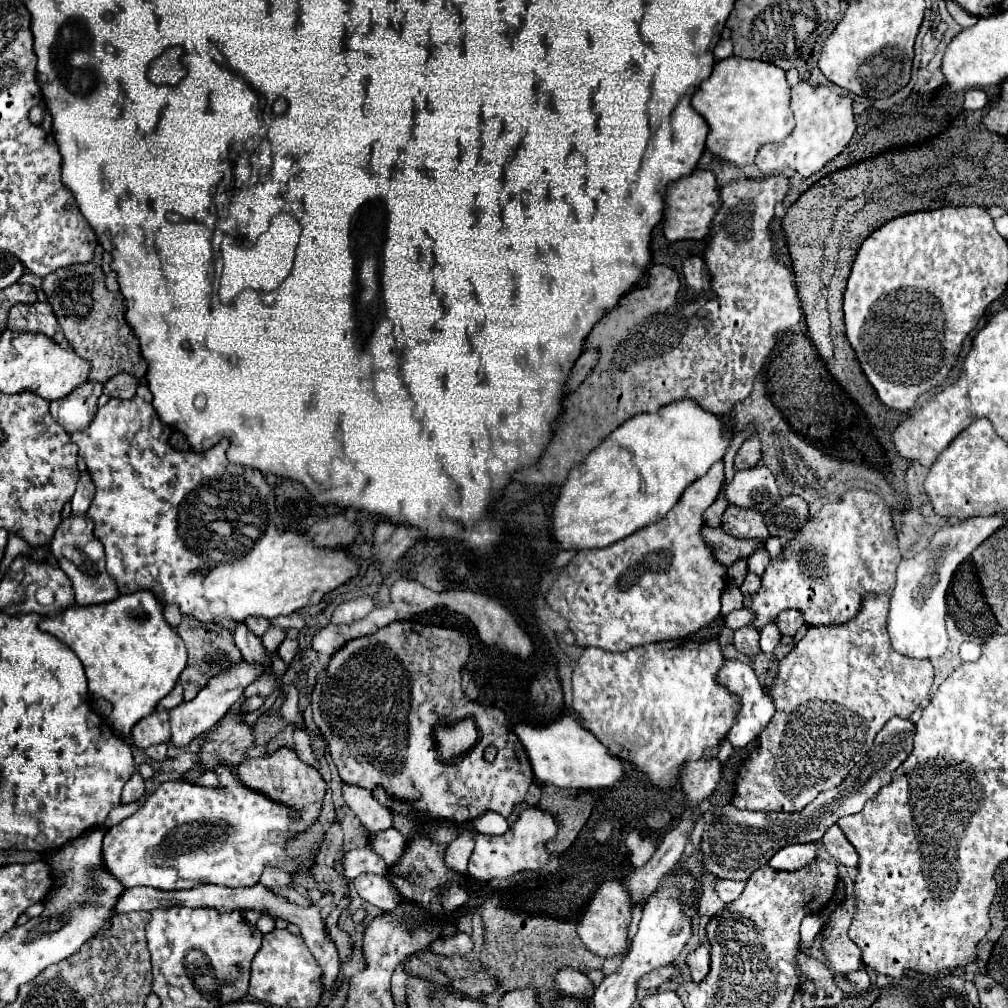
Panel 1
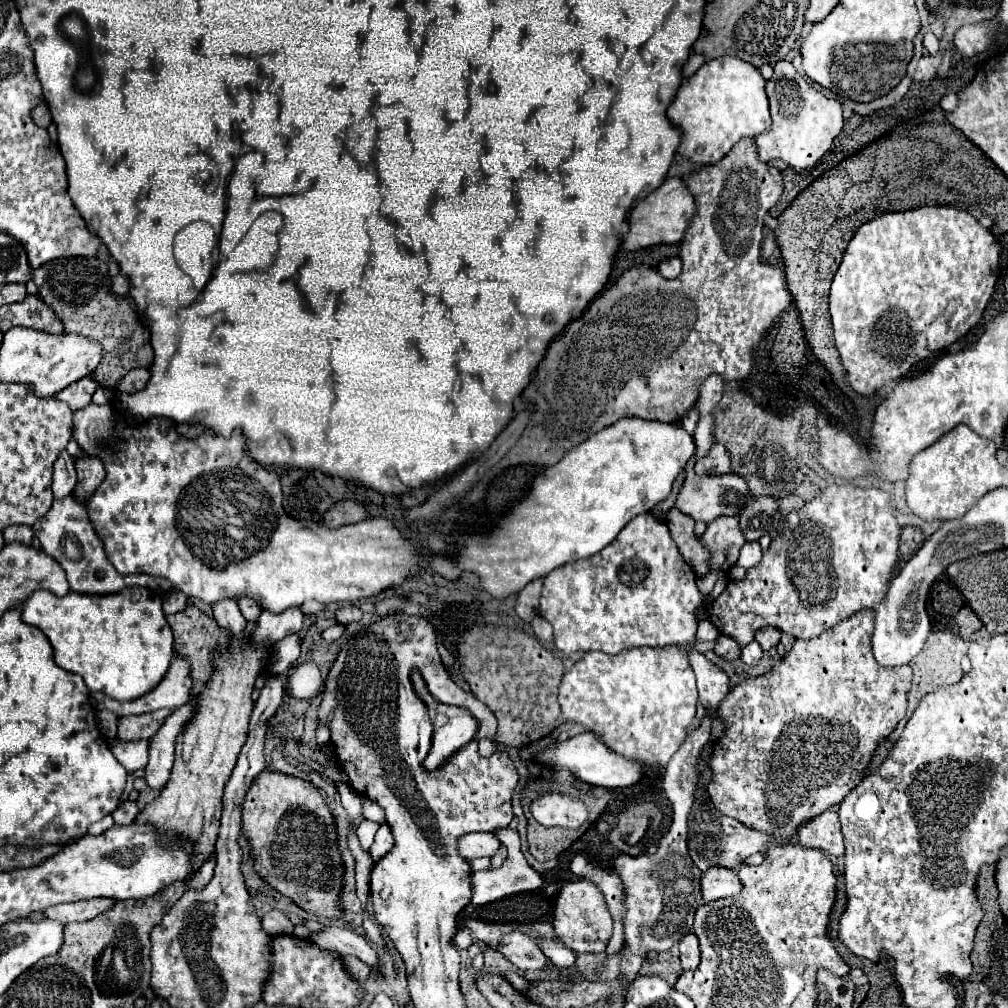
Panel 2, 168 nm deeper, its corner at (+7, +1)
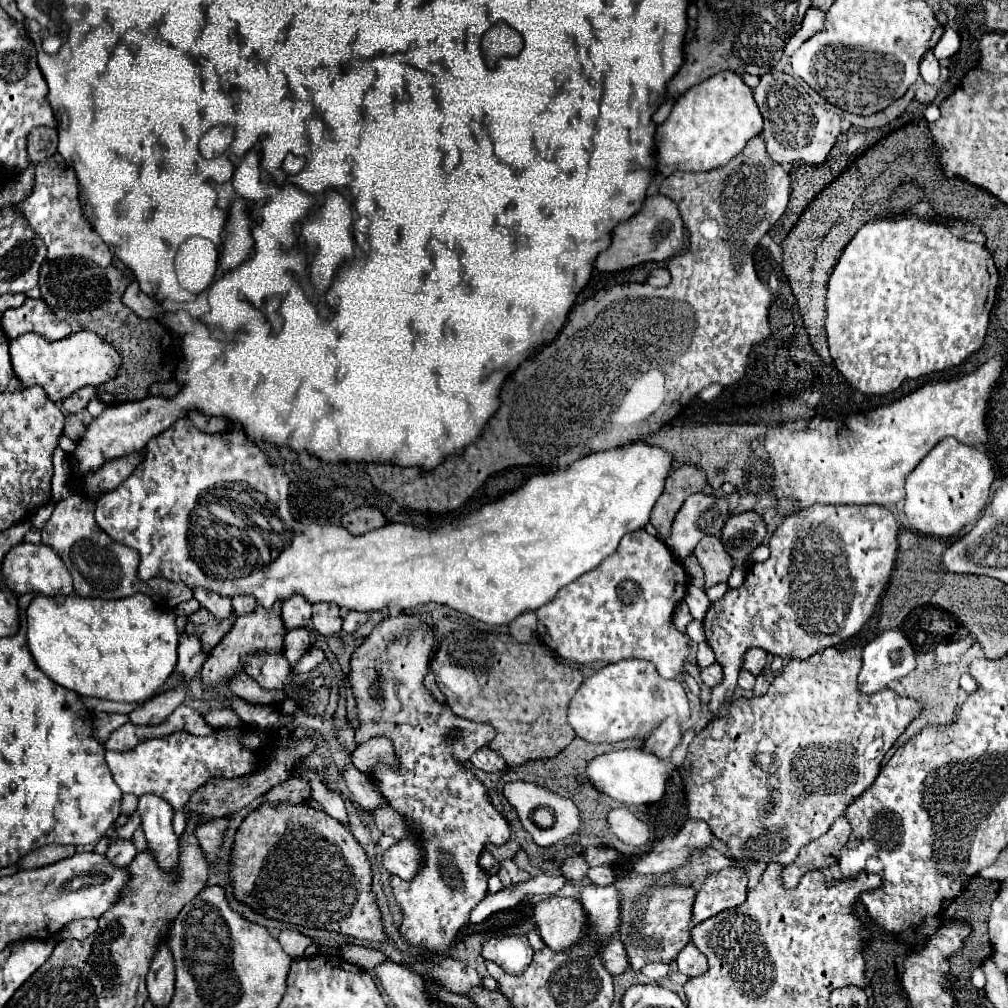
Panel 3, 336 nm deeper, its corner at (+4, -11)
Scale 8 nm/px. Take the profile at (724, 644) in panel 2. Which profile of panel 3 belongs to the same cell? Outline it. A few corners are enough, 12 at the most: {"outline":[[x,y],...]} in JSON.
{"outline":[[718,662],[704,668],[700,678],[706,686],[722,682],[724,672]]}

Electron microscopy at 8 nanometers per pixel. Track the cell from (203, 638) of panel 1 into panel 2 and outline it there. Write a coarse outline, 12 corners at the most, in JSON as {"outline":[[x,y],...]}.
{"outline":[[193,604],[169,614],[175,652],[191,660],[191,694],[213,672],[213,650],[229,640]]}

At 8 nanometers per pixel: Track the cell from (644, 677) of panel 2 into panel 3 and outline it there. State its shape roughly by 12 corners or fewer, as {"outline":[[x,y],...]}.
{"outline":[[652,662],[582,682],[568,724],[588,742],[642,738],[670,760],[690,720],[684,682]]}

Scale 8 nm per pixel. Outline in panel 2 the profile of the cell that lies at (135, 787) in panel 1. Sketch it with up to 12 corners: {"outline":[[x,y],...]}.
{"outline":[[125,800],[111,814],[115,824],[131,824],[139,814],[135,802]]}

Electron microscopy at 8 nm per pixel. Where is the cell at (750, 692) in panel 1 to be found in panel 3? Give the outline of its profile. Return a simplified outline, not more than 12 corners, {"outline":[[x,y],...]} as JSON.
{"outline":[[644,528],[536,610],[572,664],[680,678],[688,572]]}

